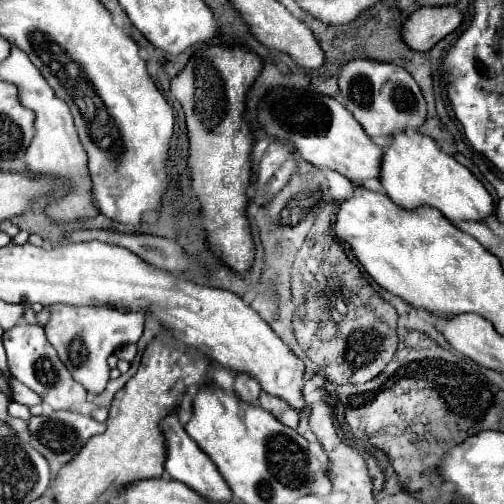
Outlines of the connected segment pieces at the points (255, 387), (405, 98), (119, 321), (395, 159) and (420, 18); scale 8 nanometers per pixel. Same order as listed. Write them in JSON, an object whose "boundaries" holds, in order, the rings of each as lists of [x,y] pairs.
{"boundaries":[[[[238,373],[236,379],[234,379],[234,393],[244,399],[244,403],[258,403],[258,397],[260,397],[260,385],[244,375],[244,373]]],[[[354,59],[342,67],[338,85],[342,97],[346,99],[346,109],[372,139],[390,139],[396,131],[420,129],[426,121],[426,101],[422,91],[412,75],[398,65]]],[[[52,305],[52,317],[44,331],[52,347],[58,351],[60,361],[72,373],[72,379],[80,381],[90,395],[98,395],[110,379],[110,367],[106,363],[108,355],[120,345],[136,343],[142,335],[144,321],[144,311],[118,311],[112,305]]],[[[396,133],[390,147],[384,151],[380,183],[386,189],[386,195],[400,207],[414,211],[418,207],[434,207],[448,221],[484,221],[492,215],[494,205],[486,187],[452,155],[444,153],[430,137],[416,133],[408,137],[406,133]]],[[[424,5],[404,23],[404,41],[416,51],[430,51],[460,23],[462,11],[456,5]]]]}

